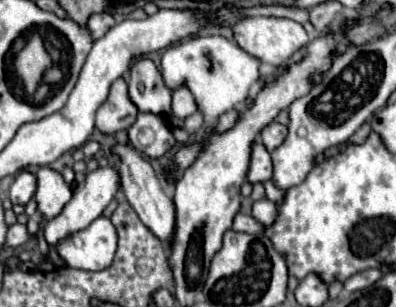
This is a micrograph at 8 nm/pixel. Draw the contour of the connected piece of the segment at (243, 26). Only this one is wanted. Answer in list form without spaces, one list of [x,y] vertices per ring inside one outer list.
[[[256,16],[256,18],[244,18],[240,20],[236,26],[232,26],[234,32],[234,40],[236,44],[248,52],[250,56],[258,58],[260,62],[268,62],[272,66],[284,66],[288,64],[294,54],[298,54],[302,48],[306,48],[310,44],[310,38],[304,30],[302,24],[288,20],[288,18],[264,18],[264,16]]]

